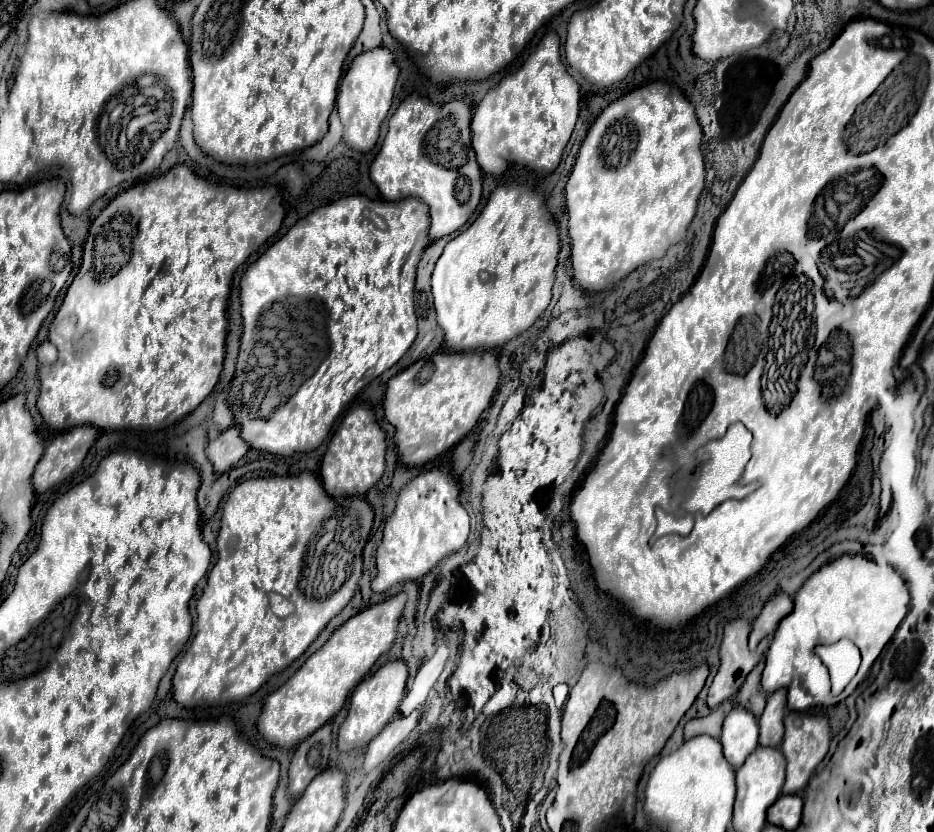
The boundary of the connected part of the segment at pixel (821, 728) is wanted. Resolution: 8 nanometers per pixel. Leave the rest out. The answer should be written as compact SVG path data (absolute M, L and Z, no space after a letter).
M788 713L784 719L784 741L782 741L782 753L788 761L786 767L786 781L782 787L782 793L798 793L800 789L806 787L812 771L816 769L816 765L826 757L828 747L830 747L830 725L826 717L808 717L802 713Z

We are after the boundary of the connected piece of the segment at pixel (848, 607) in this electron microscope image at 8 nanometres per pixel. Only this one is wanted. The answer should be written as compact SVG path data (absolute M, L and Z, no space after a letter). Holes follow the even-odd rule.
M842 555L842 557L822 565L794 595L792 613L778 625L778 629L774 633L772 645L766 653L766 667L762 673L762 689L766 693L772 693L780 687L788 689L788 709L790 711L804 711L804 709L814 707L814 705L826 705L828 707L828 705L836 705L836 703L844 701L856 689L856 685L866 677L868 669L872 667L872 663L876 661L876 657L880 655L884 645L890 641L896 627L906 617L908 601L910 601L908 599L908 587L904 583L904 579L888 565L880 567L864 555ZM838 639L850 639L860 649L862 663L860 663L856 677L850 681L850 685L838 697L830 697L830 681L828 681L824 665L814 655L814 647L832 645Z

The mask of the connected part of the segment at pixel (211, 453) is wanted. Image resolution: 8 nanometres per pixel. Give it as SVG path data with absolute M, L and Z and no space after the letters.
M236 425L220 433L206 447L206 455L212 461L216 475L222 475L230 467L234 467L246 453L248 453L248 443L242 439L240 429Z

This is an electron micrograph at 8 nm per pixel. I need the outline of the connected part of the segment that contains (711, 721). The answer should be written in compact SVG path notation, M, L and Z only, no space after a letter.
M724 701L720 703L716 709L710 711L710 715L702 717L702 719L690 719L684 727L684 739L692 739L696 735L710 735L710 737L720 737L720 723L724 719L724 715L734 707L732 701Z

